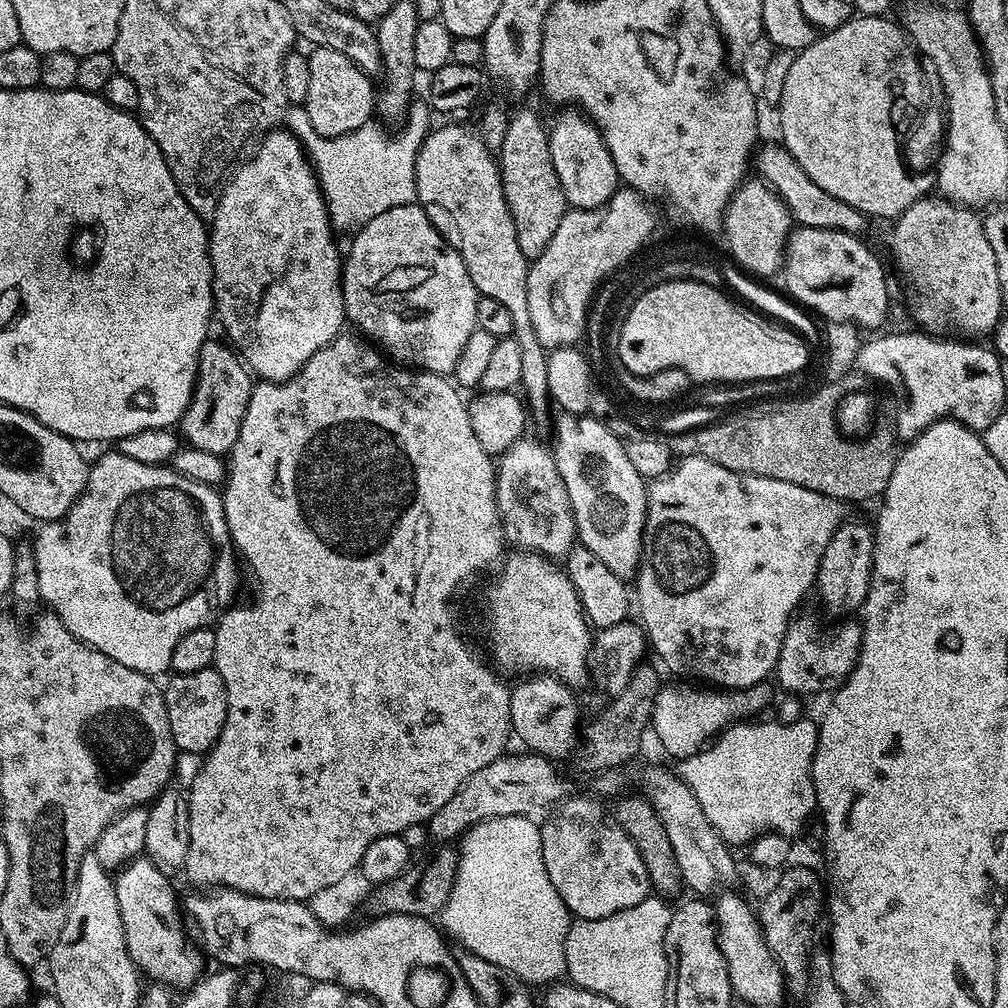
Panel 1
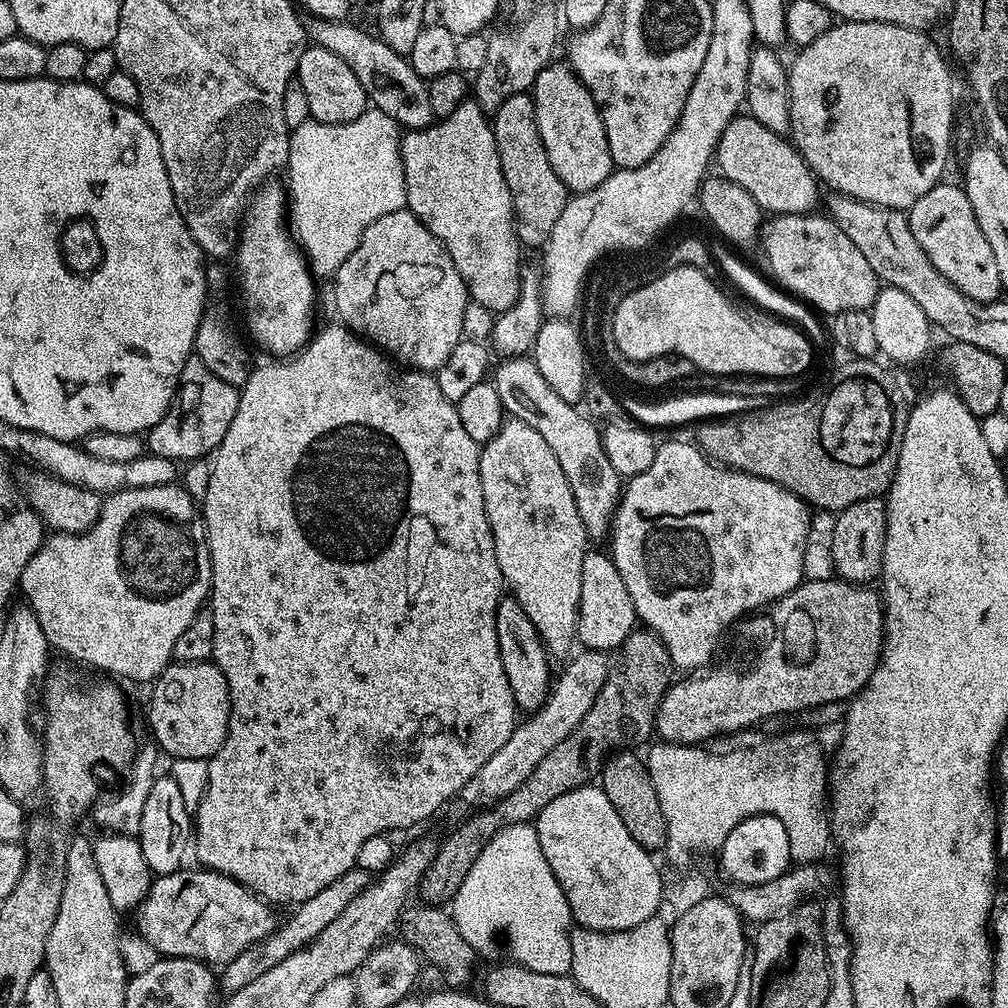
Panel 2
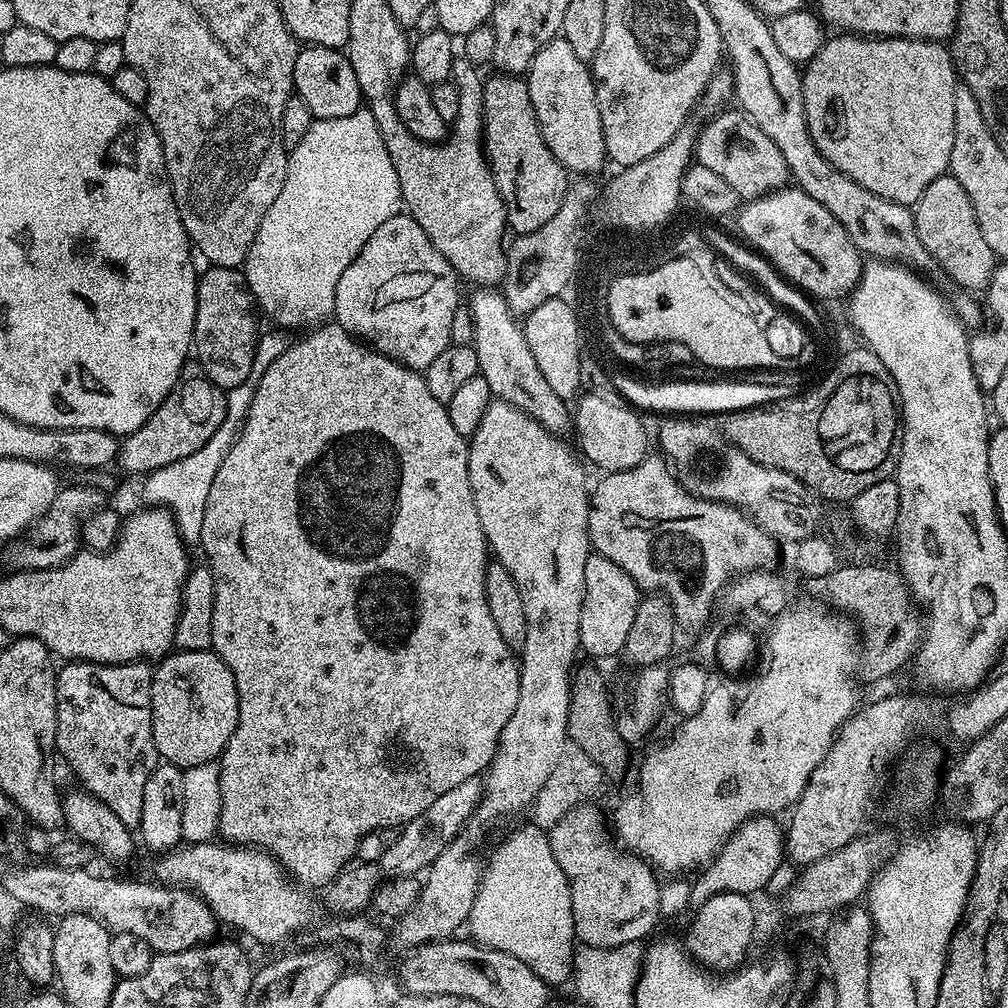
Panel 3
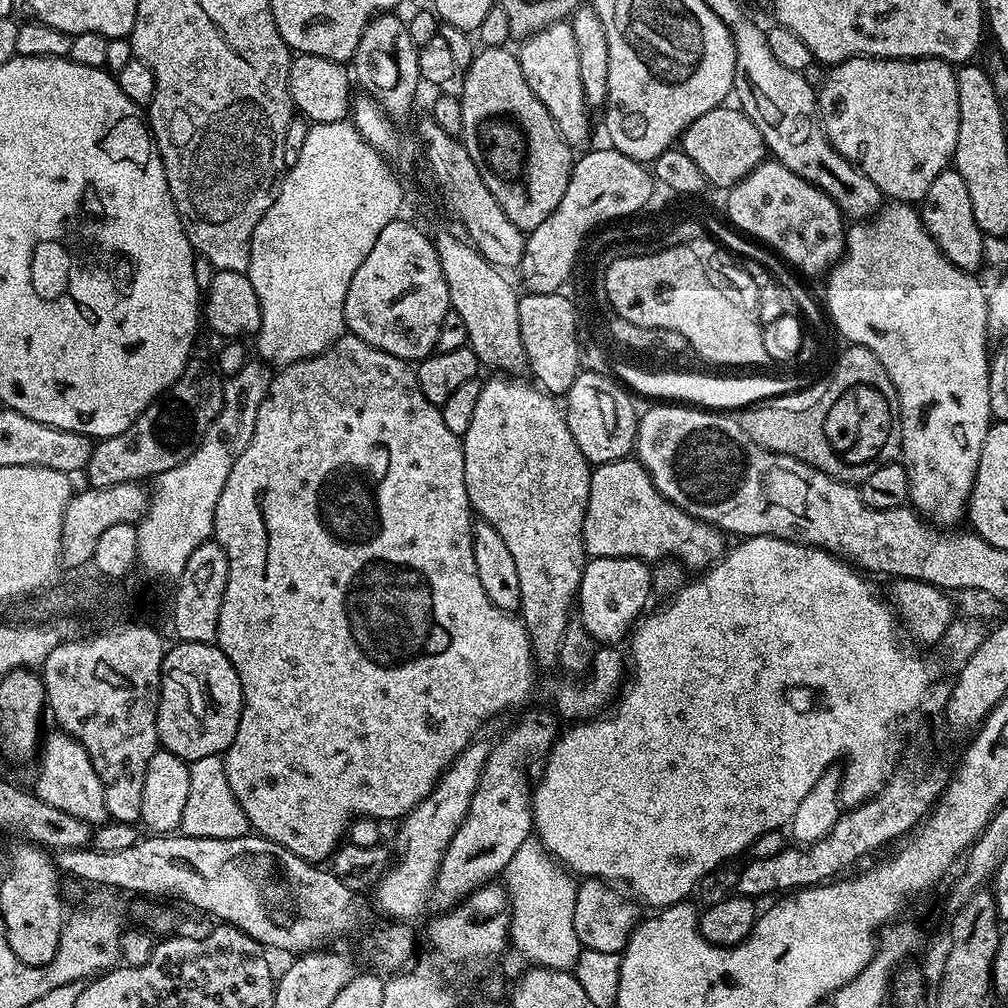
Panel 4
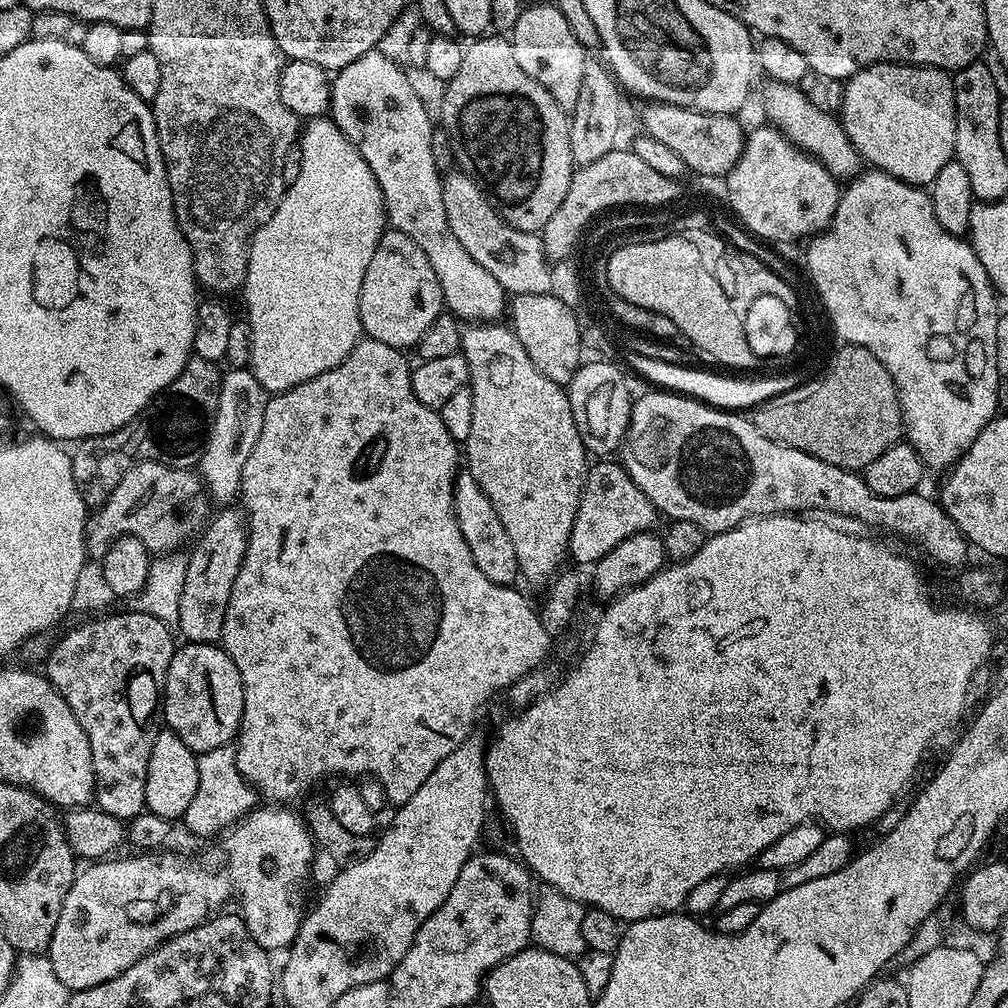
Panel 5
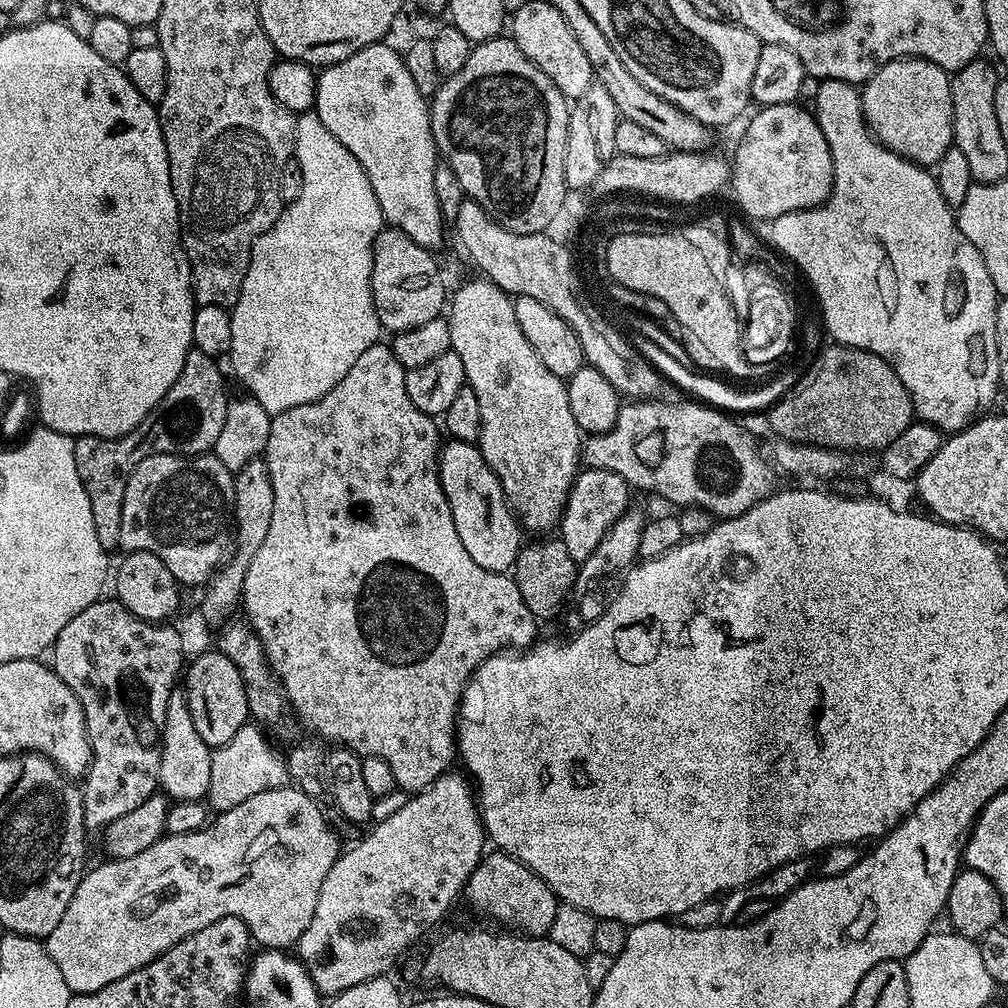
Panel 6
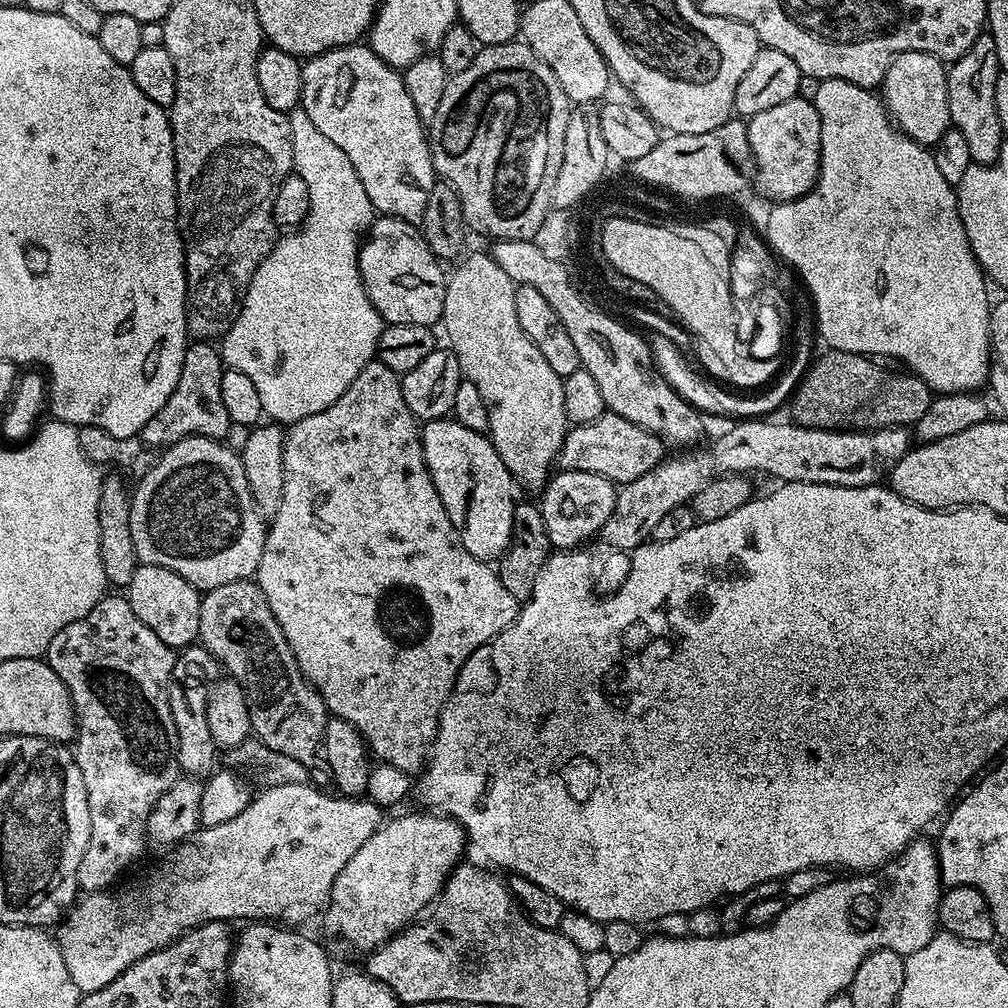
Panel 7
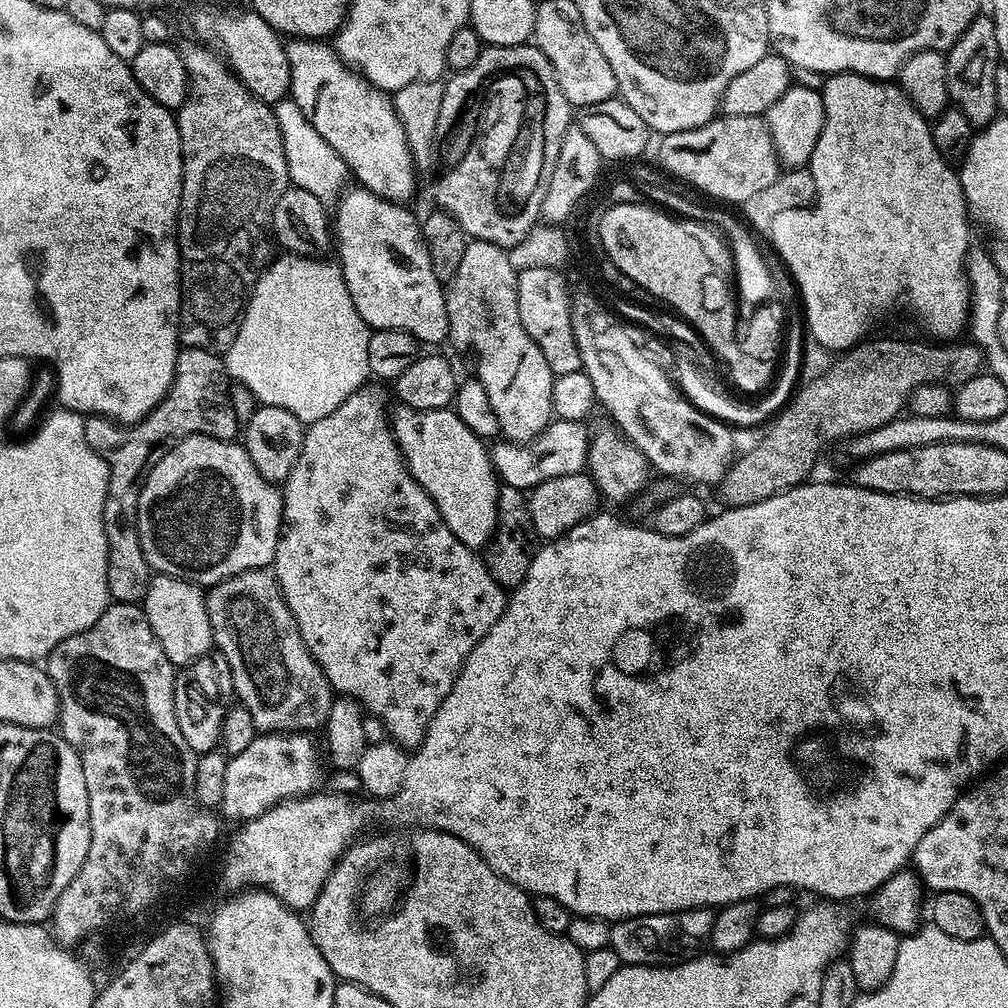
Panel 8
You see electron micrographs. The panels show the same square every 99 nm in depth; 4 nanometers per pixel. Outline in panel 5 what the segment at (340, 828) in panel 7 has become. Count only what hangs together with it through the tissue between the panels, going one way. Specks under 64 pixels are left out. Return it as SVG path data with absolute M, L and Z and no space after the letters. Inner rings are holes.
M288 806L264 807L268 808L252 808L197 860L169 850L157 850L132 854L136 856L105 858L89 863L85 872L84 869L77 871L70 894L66 894L66 902L62 902L62 914L58 918L58 926L54 926L52 942L46 949L54 974L58 974L60 981L72 992L110 982L110 978L118 978L118 974L134 966L134 962L154 951L159 944L197 928L231 900L240 907L237 908L238 915L243 918L248 933L258 946L269 950L287 949L294 942L300 922L306 915L304 879L312 868L314 841L303 815L295 816Z

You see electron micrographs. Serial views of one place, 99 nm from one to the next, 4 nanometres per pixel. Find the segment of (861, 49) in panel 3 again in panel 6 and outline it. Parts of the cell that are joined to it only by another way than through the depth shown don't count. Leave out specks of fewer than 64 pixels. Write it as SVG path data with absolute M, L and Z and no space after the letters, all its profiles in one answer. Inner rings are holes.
M901 58L892 60L888 64L884 64L873 74L869 80L865 80L860 92L860 101L862 102L862 110L864 111L864 121L868 123L868 128L880 143L885 144L891 152L898 154L902 158L912 160L916 164L925 166L935 166L942 158L942 154L946 154L946 150L953 147L952 139L952 81L949 73L938 67L934 62L929 60L918 60L915 58Z

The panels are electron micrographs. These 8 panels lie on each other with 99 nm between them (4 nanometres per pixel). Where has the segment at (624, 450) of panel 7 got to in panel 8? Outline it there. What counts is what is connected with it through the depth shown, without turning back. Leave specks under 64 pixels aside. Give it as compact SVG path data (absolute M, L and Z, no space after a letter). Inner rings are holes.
M553 419L552 423L544 429L542 434L538 434L533 440L527 442L496 442L491 445L490 451L492 453L492 464L496 467L496 474L500 477L503 483L514 486L515 488L522 488L525 490L531 490L536 487L537 484L546 482L550 478L558 478L559 476L569 476L575 472L584 472L588 462L588 441L590 439L589 429L584 429L585 425L581 422L566 422L565 420Z

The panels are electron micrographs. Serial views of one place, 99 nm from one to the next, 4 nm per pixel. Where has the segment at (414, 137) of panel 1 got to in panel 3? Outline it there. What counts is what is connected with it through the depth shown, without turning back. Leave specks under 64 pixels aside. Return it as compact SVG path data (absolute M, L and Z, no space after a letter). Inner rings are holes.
M361 110L354 114L346 114L346 118L313 119L310 130L306 130L305 136L302 137L302 142L298 142L298 146L294 146L289 151L286 182L282 182L282 191L279 192L278 198L274 198L274 206L270 206L270 210L266 210L266 214L258 226L258 234L248 251L248 258L242 265L248 291L258 305L259 311L261 313L264 311L276 323L273 325L280 330L293 330L292 328L308 330L327 321L334 313L334 294L338 290L338 278L342 278L346 266L350 266L350 262L354 262L354 258L358 258L362 246L366 246L366 242L370 242L370 234L374 234L374 230L378 230L378 226L382 226L382 222L394 218L401 208L398 174L394 170L394 162L390 162L390 154L386 154L386 142L382 142L382 134L378 134L378 122L374 122L374 114Z

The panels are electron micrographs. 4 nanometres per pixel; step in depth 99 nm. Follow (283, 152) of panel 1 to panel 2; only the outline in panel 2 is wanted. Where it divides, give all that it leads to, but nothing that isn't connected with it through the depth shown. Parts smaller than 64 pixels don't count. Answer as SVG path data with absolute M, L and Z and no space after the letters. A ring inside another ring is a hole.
M265 182L252 193L242 217L242 223L238 229L238 243L234 253L234 261L240 267L240 288L244 291L244 320L248 323L248 332L256 339L256 344L260 348L265 348L272 358L287 358L300 351L314 335L312 328L312 311L316 308L316 284L314 273L308 266L308 260L300 250L299 244L296 243L291 231L289 221L286 219L286 188L283 183L272 184L276 182Z

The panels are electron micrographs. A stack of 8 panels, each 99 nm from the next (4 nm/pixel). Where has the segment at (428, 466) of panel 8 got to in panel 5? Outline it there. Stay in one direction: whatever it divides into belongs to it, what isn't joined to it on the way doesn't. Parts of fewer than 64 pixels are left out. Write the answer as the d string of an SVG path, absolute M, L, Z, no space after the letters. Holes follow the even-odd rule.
M467 470L461 471L454 482L454 514L458 518L458 530L462 530L462 538L466 538L470 554L474 554L474 566L478 566L478 570L482 570L490 582L515 585L520 576L520 567L518 554L514 554L514 542L510 542L506 526L502 526L502 518L498 518L494 502L490 502L482 486L478 486L478 482Z

